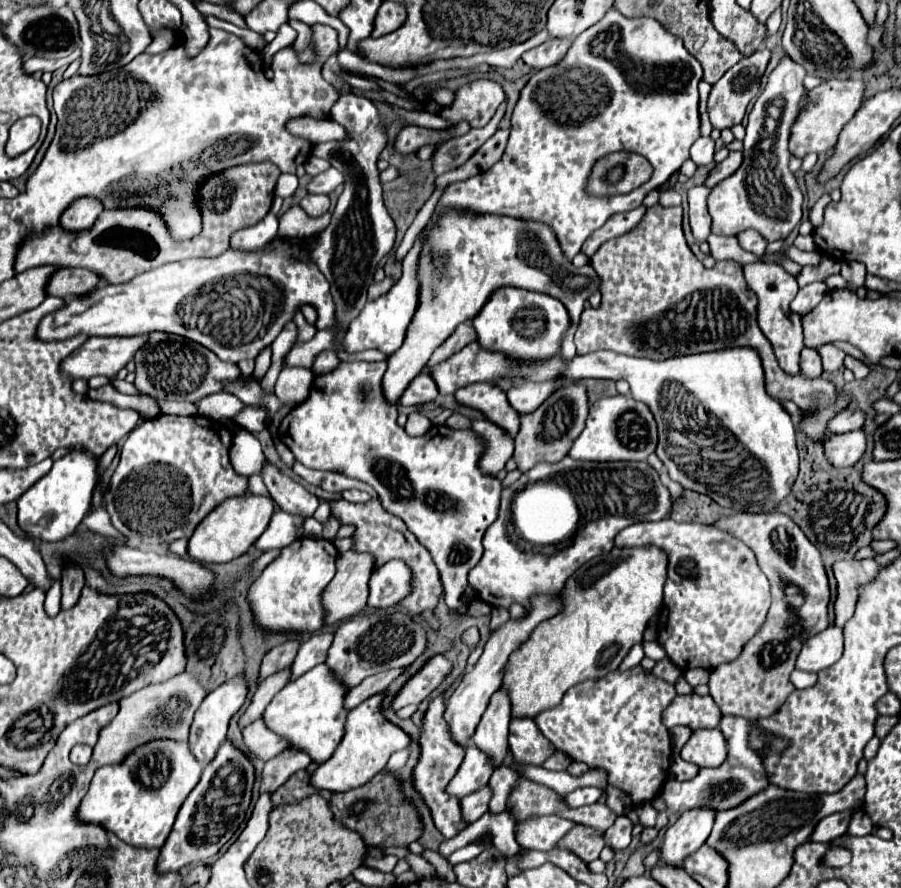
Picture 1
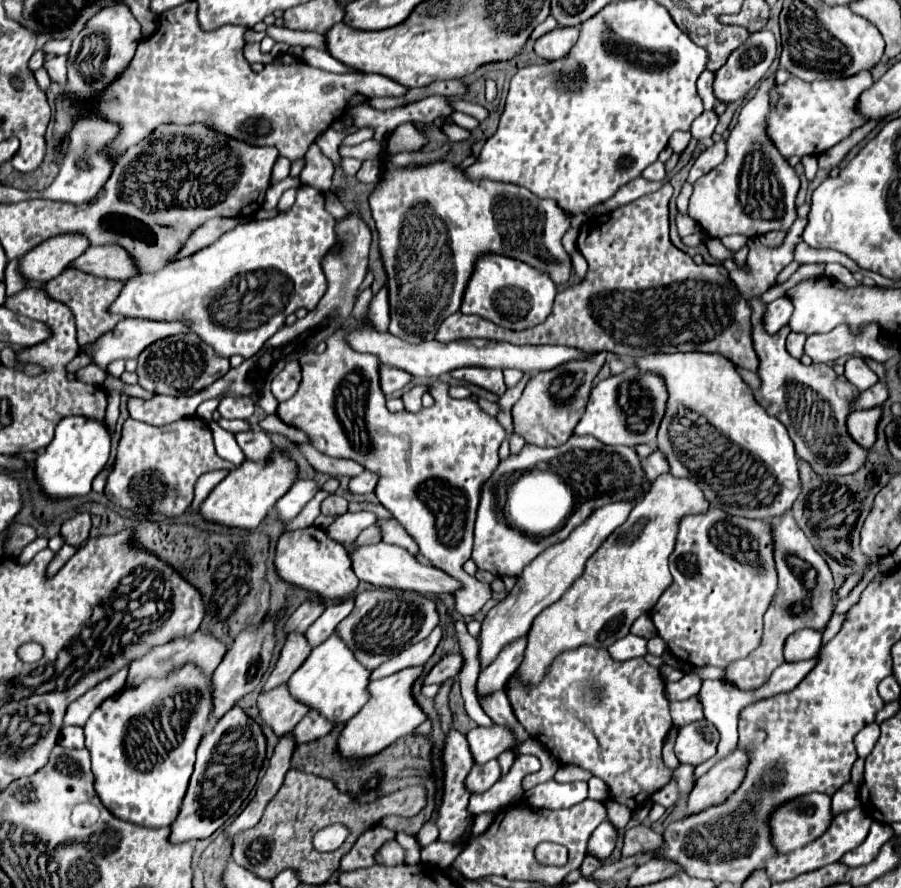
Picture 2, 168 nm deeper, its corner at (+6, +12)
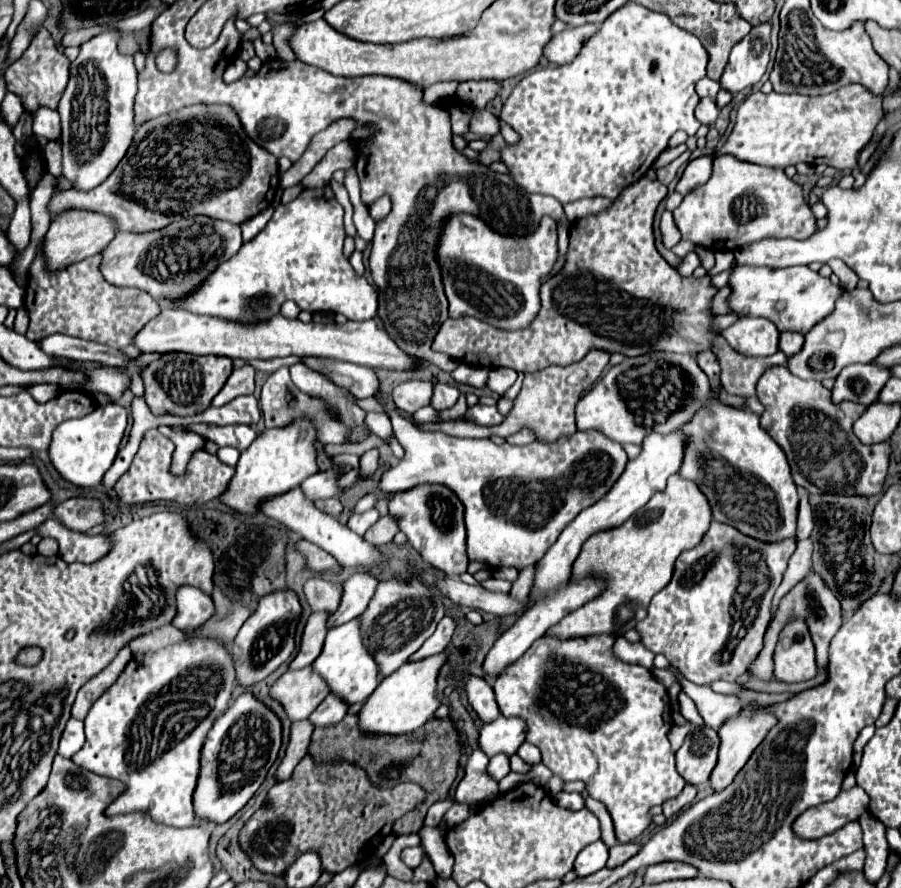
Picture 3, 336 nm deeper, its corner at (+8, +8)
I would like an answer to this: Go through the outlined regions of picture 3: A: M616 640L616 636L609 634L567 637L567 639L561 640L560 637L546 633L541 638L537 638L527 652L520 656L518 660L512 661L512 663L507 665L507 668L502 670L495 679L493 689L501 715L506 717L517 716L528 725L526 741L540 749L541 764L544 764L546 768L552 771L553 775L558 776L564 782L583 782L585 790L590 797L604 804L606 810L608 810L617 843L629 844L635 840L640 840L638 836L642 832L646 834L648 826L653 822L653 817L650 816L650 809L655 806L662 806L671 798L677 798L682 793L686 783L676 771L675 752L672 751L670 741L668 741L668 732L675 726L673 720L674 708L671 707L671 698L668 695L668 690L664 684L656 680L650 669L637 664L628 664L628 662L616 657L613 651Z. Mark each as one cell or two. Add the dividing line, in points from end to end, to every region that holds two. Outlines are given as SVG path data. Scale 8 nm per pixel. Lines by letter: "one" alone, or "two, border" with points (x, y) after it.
A: one

